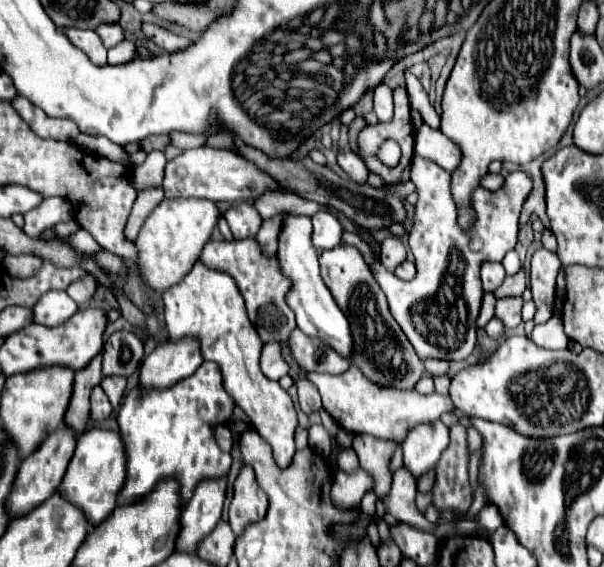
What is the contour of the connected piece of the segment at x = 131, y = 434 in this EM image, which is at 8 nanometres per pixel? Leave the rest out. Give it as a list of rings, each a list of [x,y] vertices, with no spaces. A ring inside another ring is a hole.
[[[205,361],[191,377],[175,383],[169,389],[147,391],[135,387],[129,391],[117,417],[127,455],[127,481],[117,493],[117,505],[139,501],[143,495],[151,493],[159,481],[175,479],[179,483],[181,507],[185,507],[199,481],[227,475],[231,455],[219,449],[213,437],[213,421],[229,421],[235,405],[223,389],[219,367],[209,361]],[[213,411],[219,411],[215,413],[219,419],[205,419]]]

